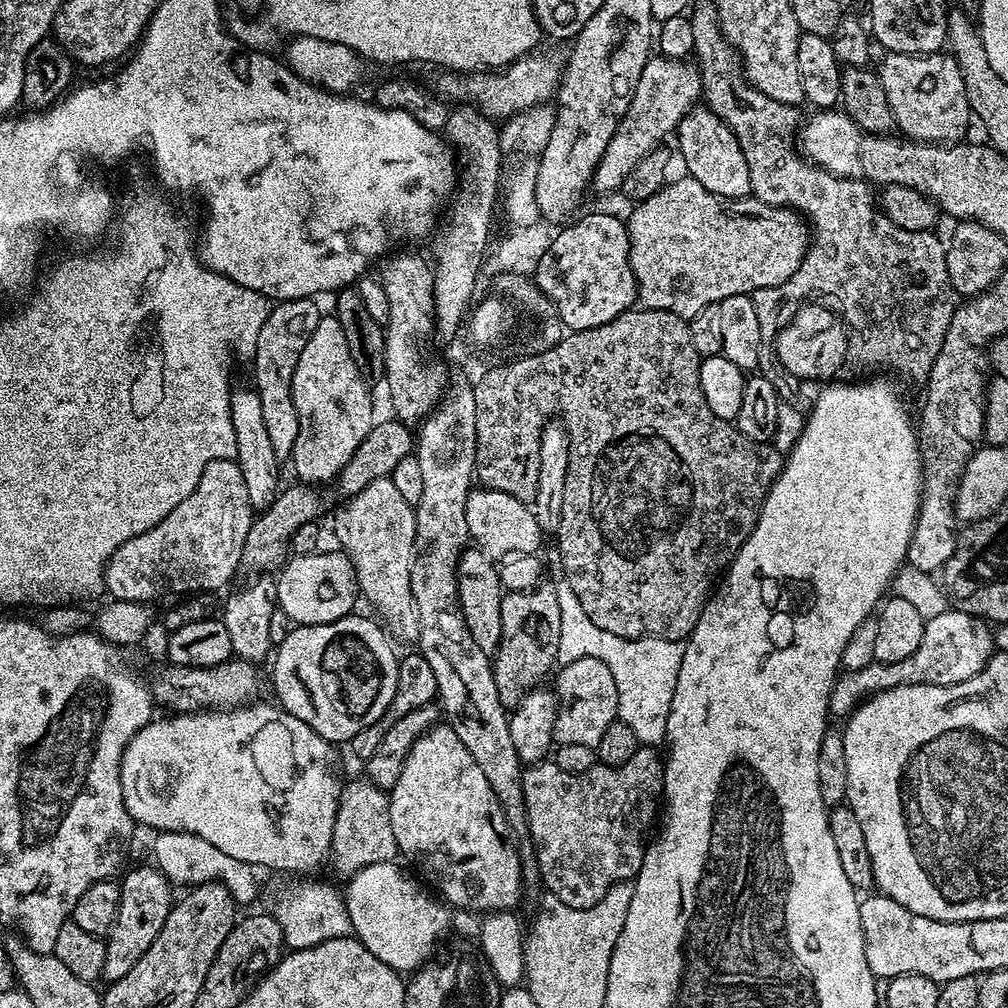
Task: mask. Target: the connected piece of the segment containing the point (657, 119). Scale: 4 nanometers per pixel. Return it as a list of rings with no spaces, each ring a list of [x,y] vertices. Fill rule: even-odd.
[[[659,54],[649,57],[631,96],[627,114],[620,120],[614,137],[607,143],[592,176],[593,190],[619,191],[634,166],[655,151],[659,147],[658,141],[667,135],[669,137],[680,124],[681,118],[699,101],[703,93],[703,80],[699,71],[690,65],[691,63],[675,61]]]

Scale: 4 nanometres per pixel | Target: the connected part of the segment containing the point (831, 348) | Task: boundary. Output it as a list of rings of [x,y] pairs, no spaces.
[[[809,302],[807,304],[803,304],[800,306],[800,308],[797,309],[795,315],[792,316],[791,322],[786,325],[786,327],[783,328],[783,330],[779,333],[779,335],[776,338],[775,346],[776,346],[776,355],[778,356],[780,360],[781,367],[784,368],[787,372],[791,373],[792,376],[795,376],[798,380],[804,381],[804,380],[824,380],[820,382],[828,382],[832,379],[835,379],[837,376],[835,376],[842,368],[846,356],[848,354],[848,338],[846,336],[848,335],[847,327],[845,326],[844,322],[841,320],[841,317],[831,309],[828,309],[823,304],[819,302]]]

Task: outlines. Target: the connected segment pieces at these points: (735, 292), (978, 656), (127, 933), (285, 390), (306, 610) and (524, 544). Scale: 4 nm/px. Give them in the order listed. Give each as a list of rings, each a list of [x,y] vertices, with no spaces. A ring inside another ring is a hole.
[[[687,174],[681,176],[681,180],[674,181],[675,179],[673,179],[671,182],[665,183],[664,187],[650,198],[639,201],[633,207],[636,209],[629,216],[626,216],[628,241],[630,242],[628,257],[630,258],[632,274],[636,279],[636,294],[643,307],[657,308],[663,312],[673,312],[676,316],[691,318],[699,314],[703,308],[719,305],[721,300],[731,296],[747,296],[760,288],[778,286],[782,282],[786,282],[790,278],[790,274],[794,274],[794,270],[798,270],[805,252],[810,247],[810,228],[802,219],[801,213],[791,208],[773,208],[772,205],[755,198],[727,200],[724,196],[710,194],[710,190],[706,190],[706,186],[702,186],[702,182],[698,182],[693,176]]]
[[[955,610],[925,620],[922,642],[918,642],[918,650],[914,650],[910,658],[902,658],[902,662],[889,664],[873,662],[862,670],[837,675],[832,692],[828,695],[829,713],[833,717],[847,718],[852,715],[856,705],[873,692],[890,690],[903,684],[950,686],[974,678],[988,665],[988,660],[994,655],[992,632],[988,628],[991,627],[985,621]]]
[[[156,866],[136,868],[133,872],[126,872],[123,873],[124,880],[119,881],[118,914],[114,918],[112,929],[104,940],[106,960],[102,976],[108,982],[126,978],[126,974],[134,970],[134,962],[138,962],[138,958],[142,958],[142,954],[150,950],[150,942],[158,938],[174,903],[170,881]]]
[[[315,299],[282,300],[269,311],[262,331],[258,333],[258,342],[254,353],[256,360],[256,381],[254,387],[262,402],[262,418],[266,422],[266,430],[273,437],[295,437],[300,423],[296,417],[296,407],[292,401],[292,375],[298,366],[298,358],[310,342],[310,334],[314,334],[314,326],[318,326],[322,309],[316,305]]]
[[[317,550],[309,556],[293,555],[284,567],[279,569],[276,602],[279,611],[285,612],[293,620],[293,625],[329,624],[341,620],[353,611],[352,603],[358,600],[356,571],[352,568],[351,555],[340,550],[324,551]]]
[[[483,486],[469,492],[466,498],[466,526],[471,543],[492,558],[535,553],[542,538],[535,514],[525,501]]]

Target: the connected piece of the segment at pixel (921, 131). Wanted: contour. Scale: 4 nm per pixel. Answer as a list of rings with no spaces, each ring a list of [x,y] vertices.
[[[894,52],[885,57],[878,75],[892,107],[896,128],[913,142],[943,145],[959,141],[968,128],[970,111],[963,76],[955,58],[951,54],[907,52]]]

